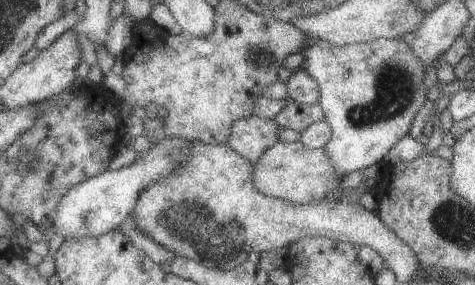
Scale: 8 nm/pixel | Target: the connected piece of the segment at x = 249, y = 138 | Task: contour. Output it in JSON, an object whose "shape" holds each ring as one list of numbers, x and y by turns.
{"shape":[[250,116,236,120,230,128,226,145,252,165,258,161,266,148,271,148,280,141,280,126,272,120,260,120,258,116]]}

